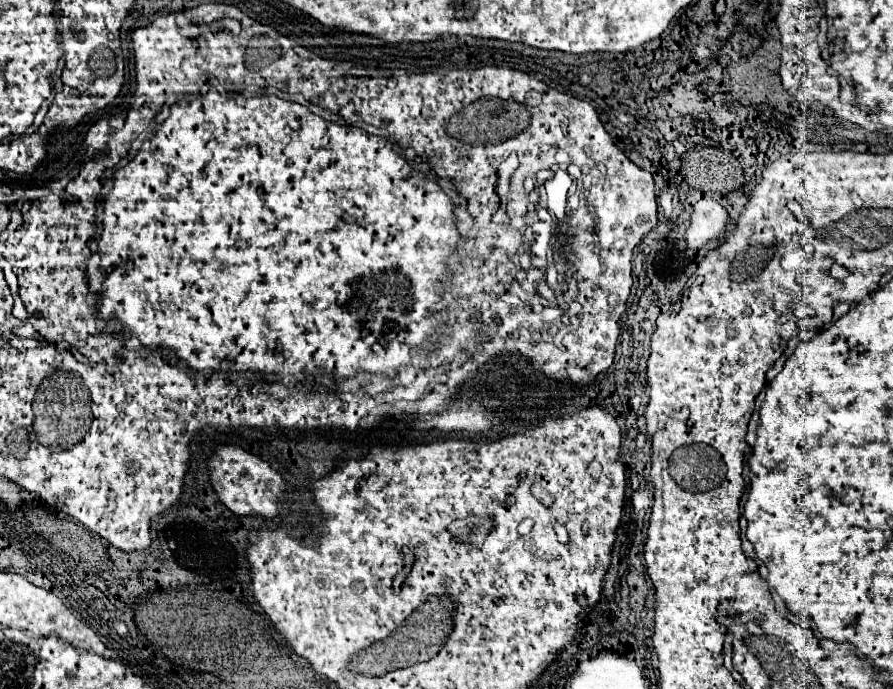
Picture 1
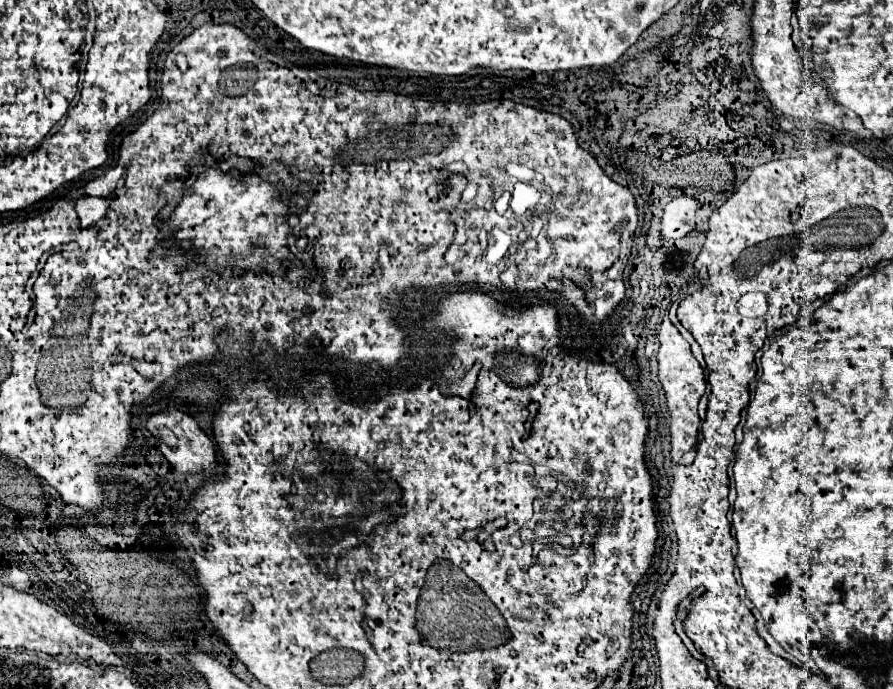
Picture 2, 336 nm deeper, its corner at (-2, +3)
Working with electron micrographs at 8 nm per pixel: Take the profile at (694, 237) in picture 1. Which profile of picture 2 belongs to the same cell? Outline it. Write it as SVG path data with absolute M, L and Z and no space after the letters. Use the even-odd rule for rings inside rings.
M675 198L665 206L661 218L661 234L669 240L683 238L697 224L697 202L693 198Z

